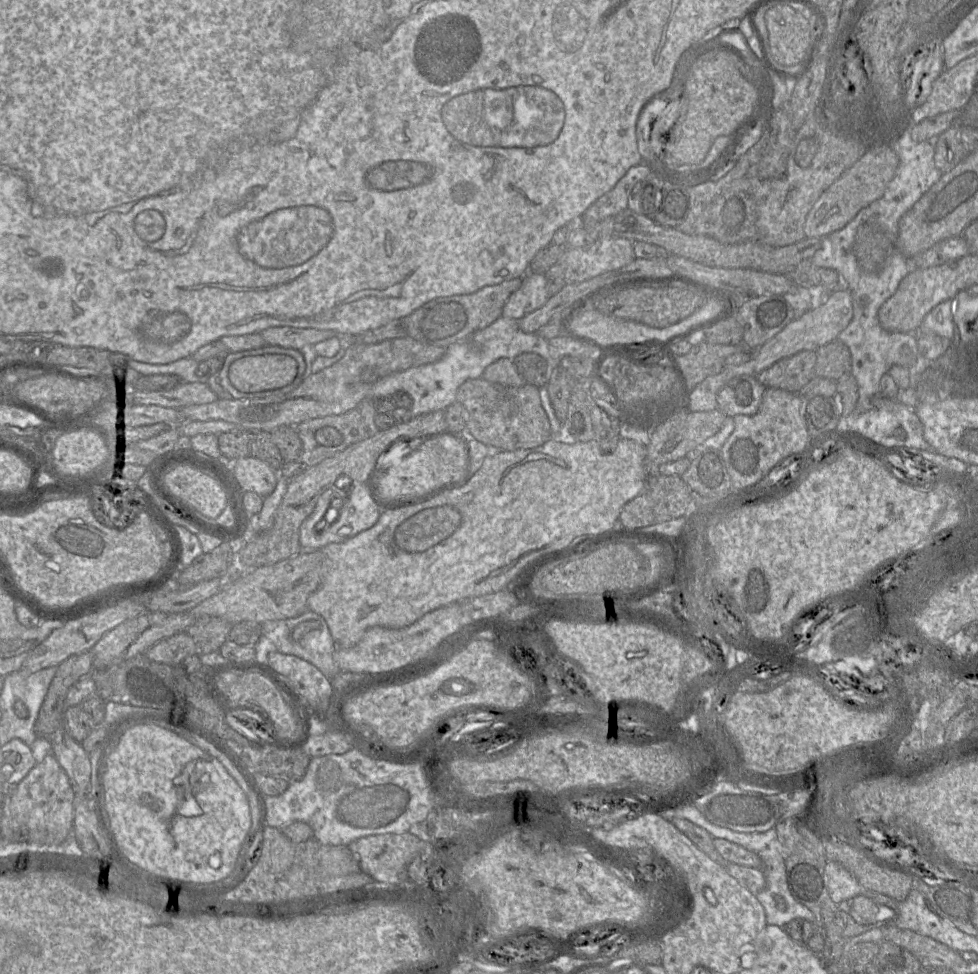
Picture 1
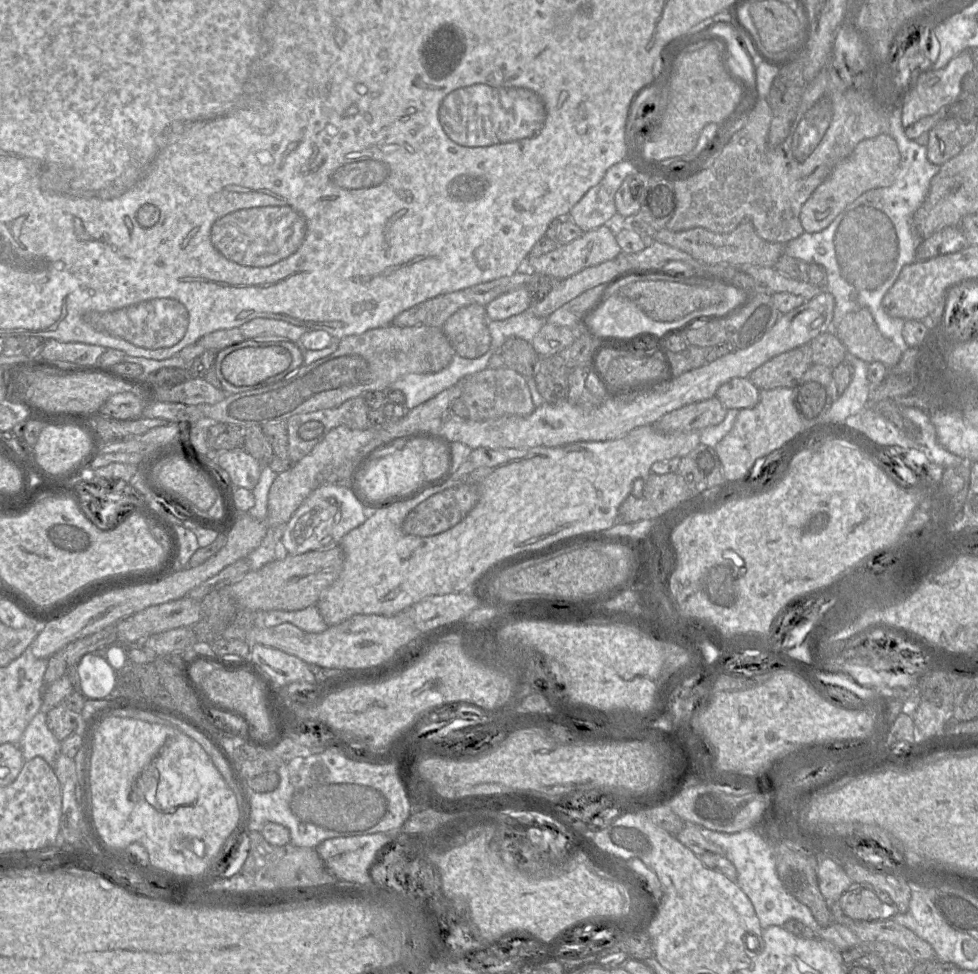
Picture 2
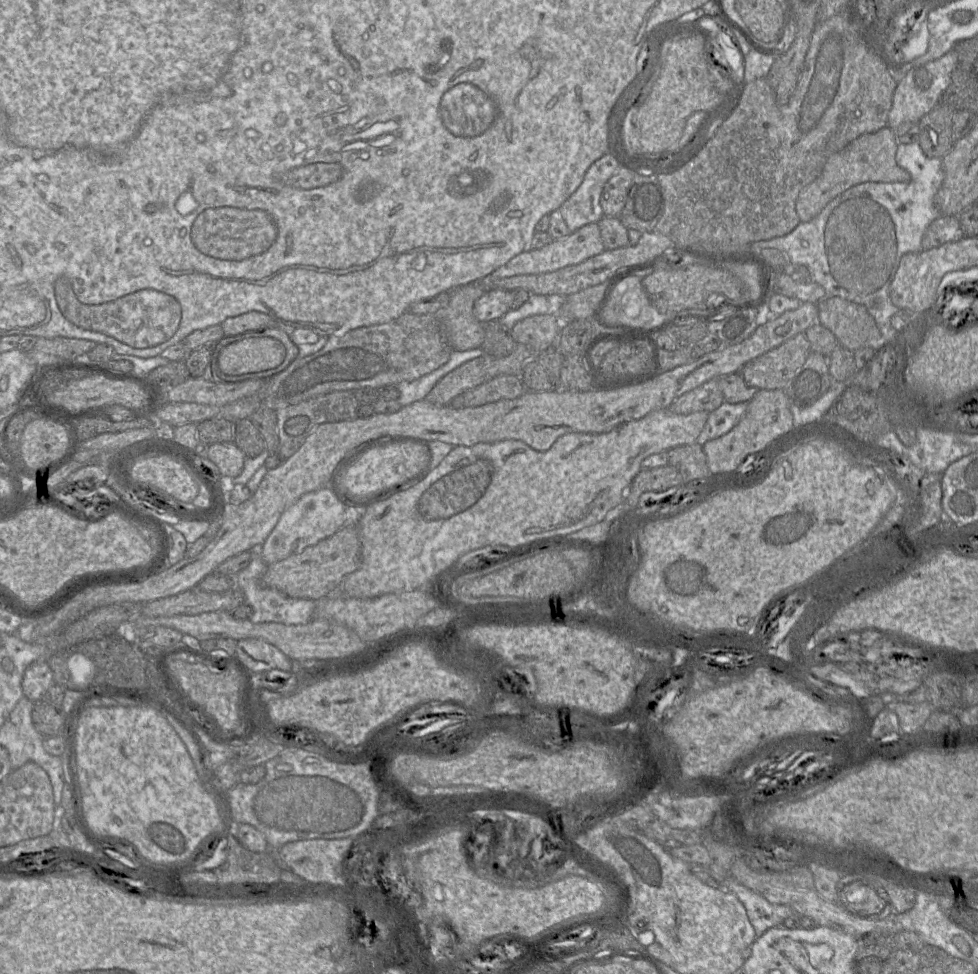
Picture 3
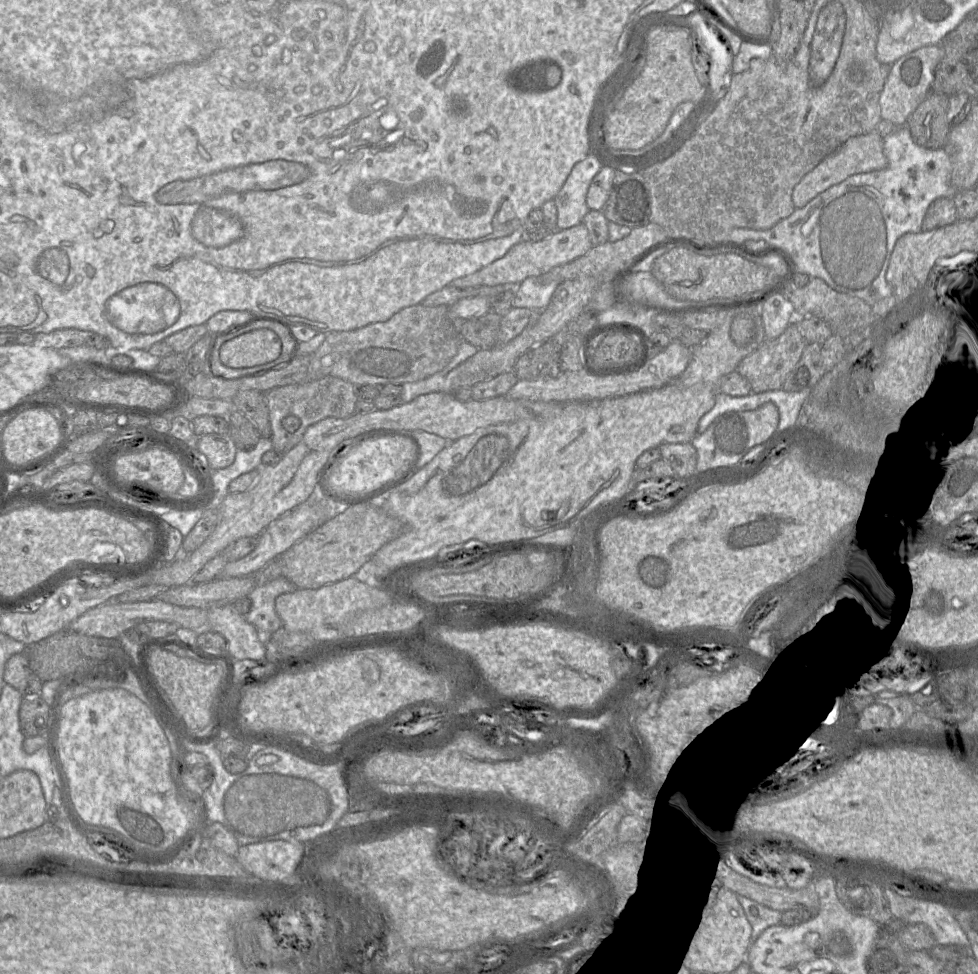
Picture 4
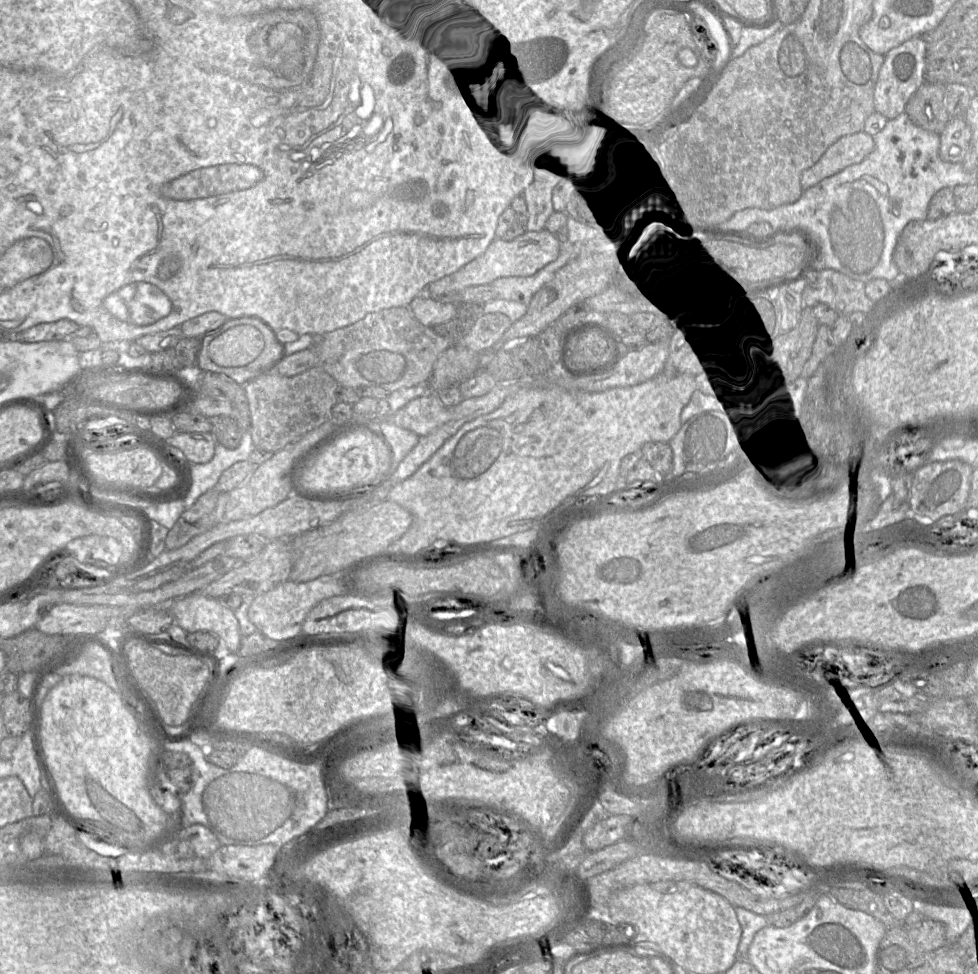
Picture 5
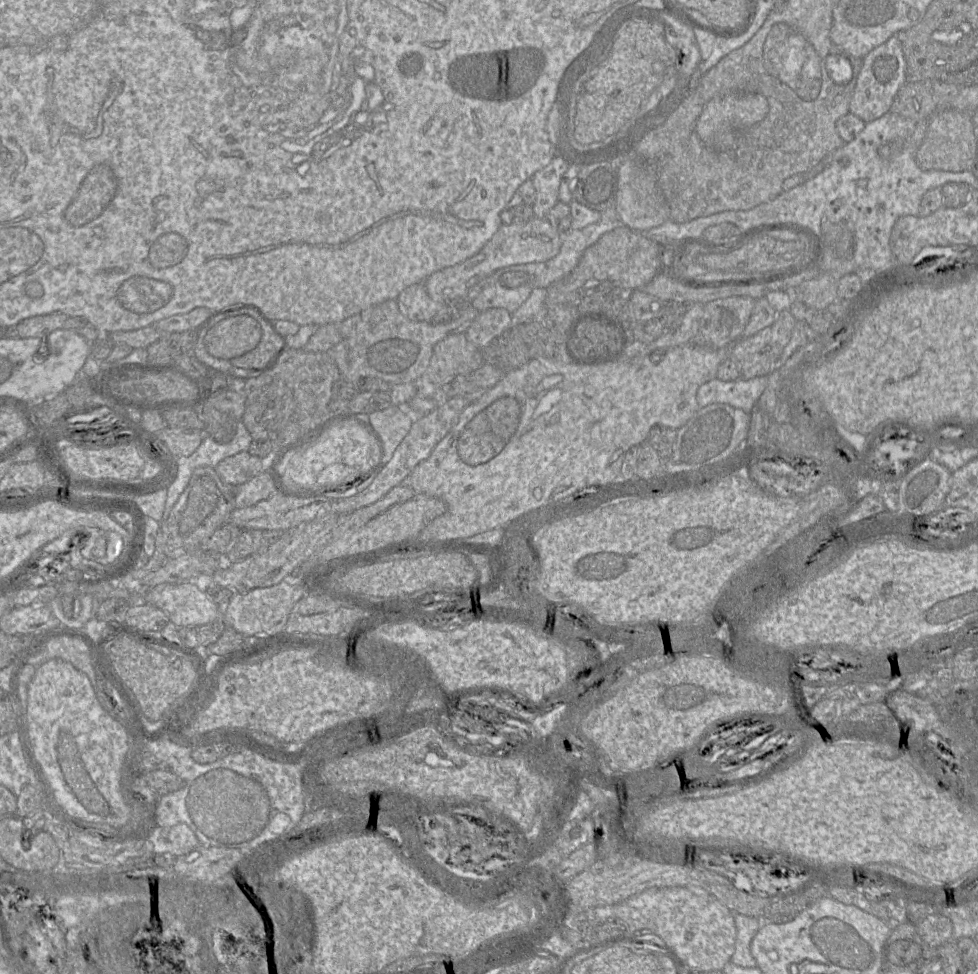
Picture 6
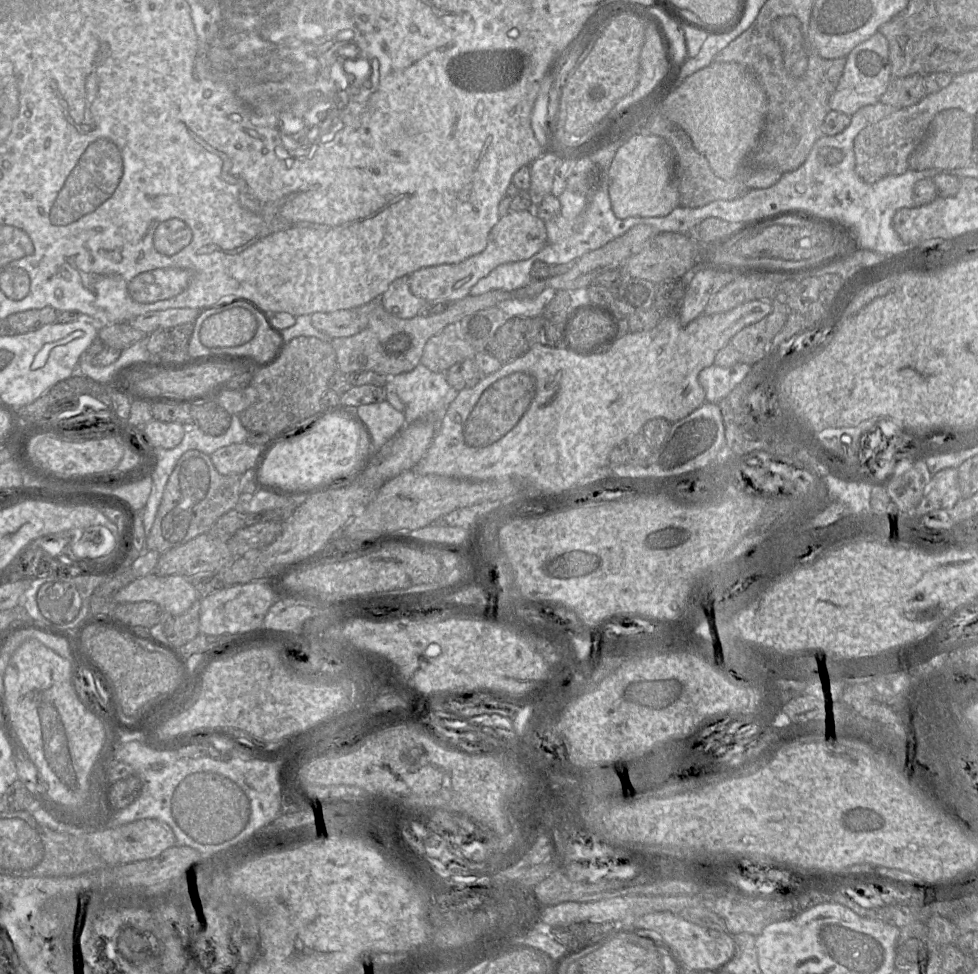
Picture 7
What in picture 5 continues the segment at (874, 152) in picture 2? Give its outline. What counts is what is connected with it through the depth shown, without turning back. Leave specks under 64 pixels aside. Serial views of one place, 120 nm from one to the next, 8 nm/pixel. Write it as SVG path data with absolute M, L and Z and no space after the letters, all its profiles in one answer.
M859 131L832 144L800 178L802 192L850 165L864 160L874 149L873 136Z

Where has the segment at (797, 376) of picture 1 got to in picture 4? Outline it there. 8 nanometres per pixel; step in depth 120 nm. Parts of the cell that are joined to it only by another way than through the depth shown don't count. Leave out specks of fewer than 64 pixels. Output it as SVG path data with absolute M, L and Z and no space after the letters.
M793 321L777 338L765 341L757 350L746 356L736 368L736 371L745 377L754 393L781 389L788 374L799 362L807 345L799 324Z

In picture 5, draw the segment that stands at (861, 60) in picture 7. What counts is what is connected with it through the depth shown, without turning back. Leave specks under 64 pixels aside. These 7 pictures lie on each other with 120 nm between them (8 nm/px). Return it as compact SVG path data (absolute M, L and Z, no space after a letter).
M922 37L911 38L884 55L884 62L874 87L874 112L891 120L902 114L916 90L925 82L926 42Z

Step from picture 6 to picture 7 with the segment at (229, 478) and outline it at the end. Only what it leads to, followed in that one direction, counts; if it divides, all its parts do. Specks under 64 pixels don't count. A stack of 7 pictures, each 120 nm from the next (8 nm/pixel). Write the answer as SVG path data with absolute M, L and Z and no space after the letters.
M236 443L216 450L210 459L216 470L223 475L251 477L259 460L260 446Z

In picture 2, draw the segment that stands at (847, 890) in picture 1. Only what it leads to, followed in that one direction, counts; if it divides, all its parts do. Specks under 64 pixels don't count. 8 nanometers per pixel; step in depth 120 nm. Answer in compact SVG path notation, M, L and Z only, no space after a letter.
M818 858L818 885L821 894L832 905L840 894L852 884L842 866L830 858Z

